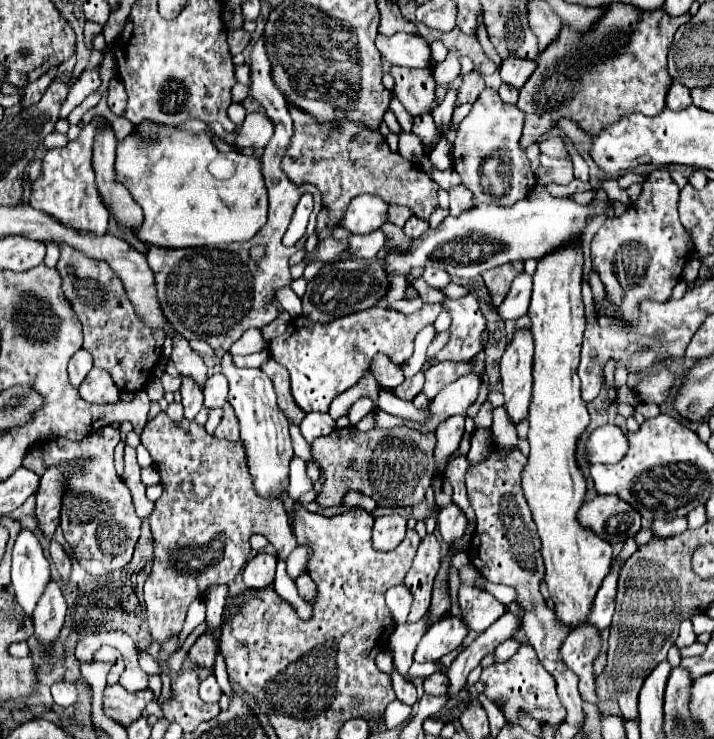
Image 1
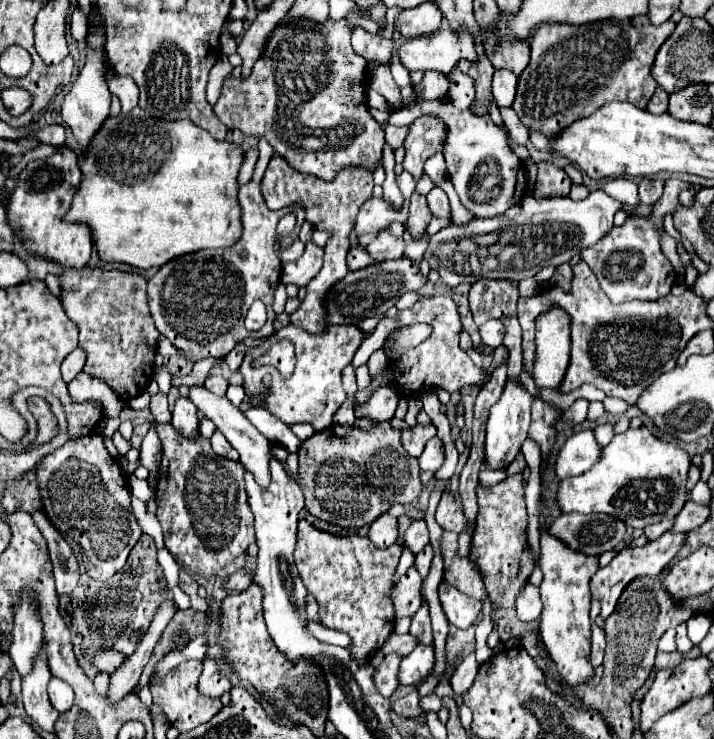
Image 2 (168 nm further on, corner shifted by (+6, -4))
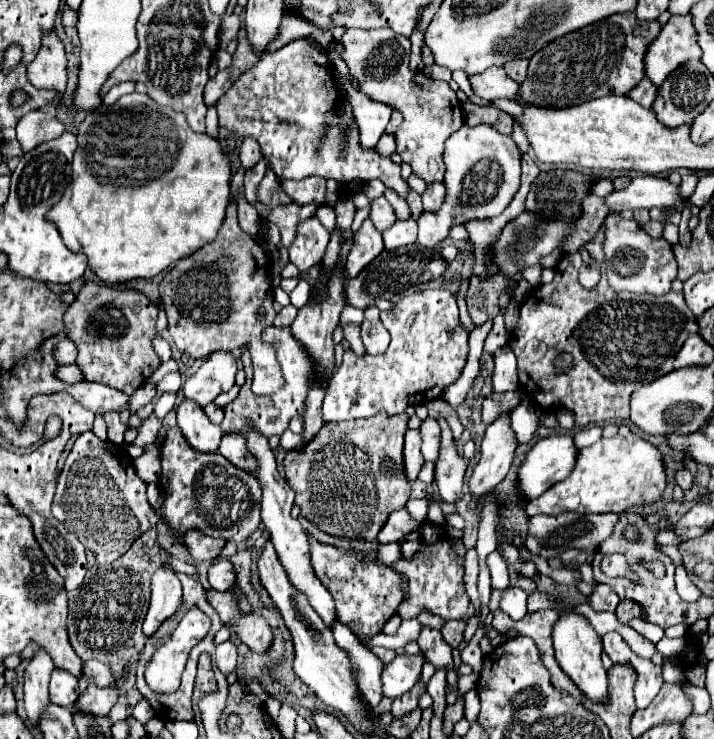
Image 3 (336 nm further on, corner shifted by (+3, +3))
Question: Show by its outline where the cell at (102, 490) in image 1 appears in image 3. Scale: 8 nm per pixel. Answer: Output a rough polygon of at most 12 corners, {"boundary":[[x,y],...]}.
{"boundary":[[74,441],[52,515],[98,565],[160,515],[120,445]]}

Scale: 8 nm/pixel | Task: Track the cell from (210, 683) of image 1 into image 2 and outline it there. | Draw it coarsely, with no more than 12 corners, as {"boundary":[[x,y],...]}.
{"boundary":[[215,660],[203,662],[199,692],[211,698],[231,690]]}

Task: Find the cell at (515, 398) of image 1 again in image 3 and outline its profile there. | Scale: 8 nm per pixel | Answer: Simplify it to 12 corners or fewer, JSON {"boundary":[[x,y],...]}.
{"boundary":[[510,411],[486,429],[470,479],[478,497],[510,471],[518,447]]}

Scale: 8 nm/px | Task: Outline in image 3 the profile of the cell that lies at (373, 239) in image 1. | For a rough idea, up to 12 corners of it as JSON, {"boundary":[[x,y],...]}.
{"boundary":[[396,221],[384,237],[386,251],[416,241],[416,221]]}

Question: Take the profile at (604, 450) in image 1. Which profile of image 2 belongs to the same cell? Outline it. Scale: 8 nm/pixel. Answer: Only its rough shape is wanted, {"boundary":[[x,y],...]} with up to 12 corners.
{"boundary":[[593,430],[565,440],[555,458],[555,476],[587,472],[601,454]]}

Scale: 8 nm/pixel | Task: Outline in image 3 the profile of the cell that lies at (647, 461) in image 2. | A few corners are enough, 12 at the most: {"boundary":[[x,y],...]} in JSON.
{"boundary":[[634,431],[580,449],[536,513],[626,513],[660,501],[660,449]]}

